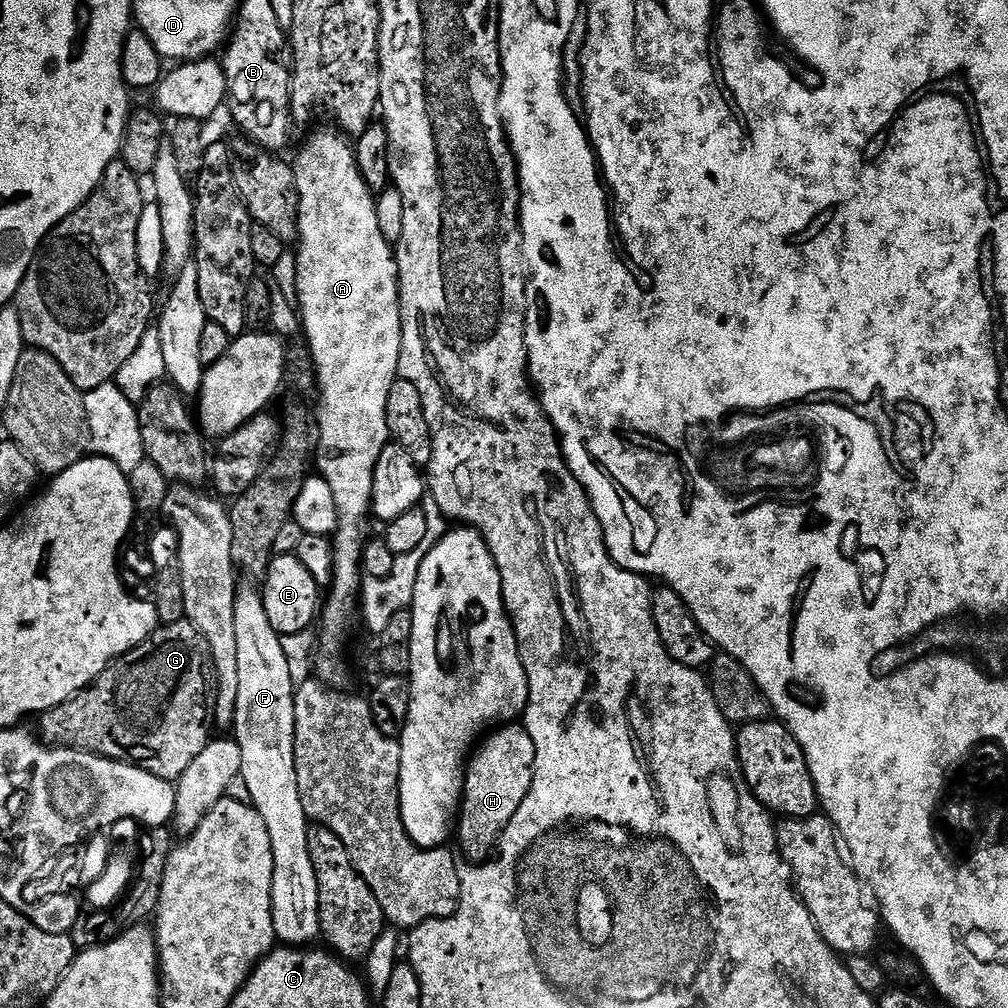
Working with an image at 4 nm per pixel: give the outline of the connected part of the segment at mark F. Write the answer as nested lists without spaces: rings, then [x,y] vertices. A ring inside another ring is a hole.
[[[241,579],[236,585],[234,602],[234,627],[238,637],[238,706],[234,739],[242,750],[240,780],[250,790],[251,805],[266,822],[266,834],[270,834],[270,850],[274,850],[274,878],[272,879],[272,917],[274,934],[284,946],[312,946],[321,939],[320,907],[318,906],[318,874],[314,874],[314,862],[310,862],[308,833],[310,821],[302,810],[302,794],[298,794],[298,770],[294,758],[294,698],[297,688],[291,682],[290,665],[282,650],[281,636],[270,626],[266,618],[264,593],[259,583]]]

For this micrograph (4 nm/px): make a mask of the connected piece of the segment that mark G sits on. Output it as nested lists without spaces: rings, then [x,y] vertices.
[[[185,618],[157,627],[146,642],[122,654],[91,686],[43,713],[39,720],[45,745],[93,752],[108,760],[134,764],[158,778],[175,782],[213,739],[215,714],[216,671],[212,668],[210,646],[199,630]]]

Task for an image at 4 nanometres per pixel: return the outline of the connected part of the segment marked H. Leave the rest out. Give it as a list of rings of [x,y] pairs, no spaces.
[[[512,722],[497,727],[492,734],[484,745],[481,743],[475,749],[474,755],[467,761],[464,774],[458,836],[460,832],[460,848],[472,862],[489,859],[506,826],[512,823],[514,814],[518,814],[522,802],[527,800],[534,774],[534,742],[523,726]]]

